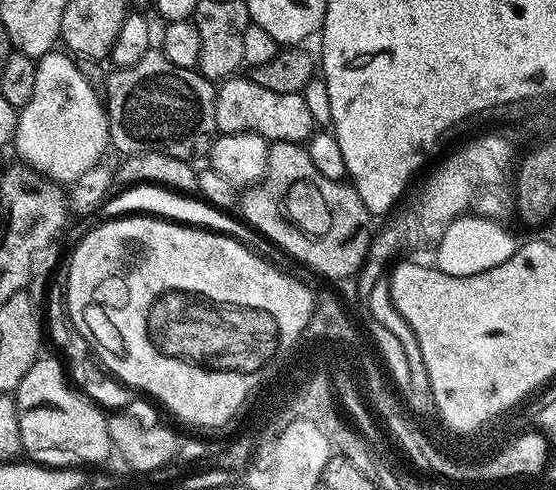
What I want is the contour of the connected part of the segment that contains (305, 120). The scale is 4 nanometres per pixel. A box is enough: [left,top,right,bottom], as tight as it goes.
[215,76,317,143]

